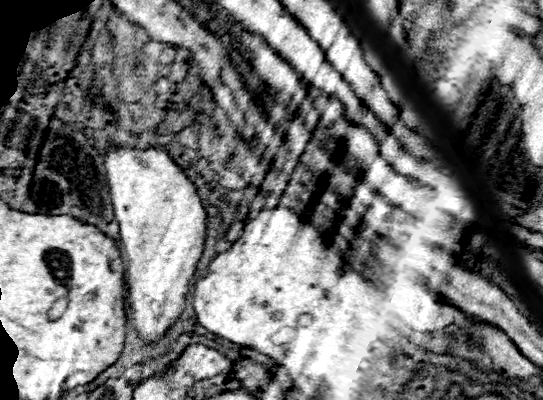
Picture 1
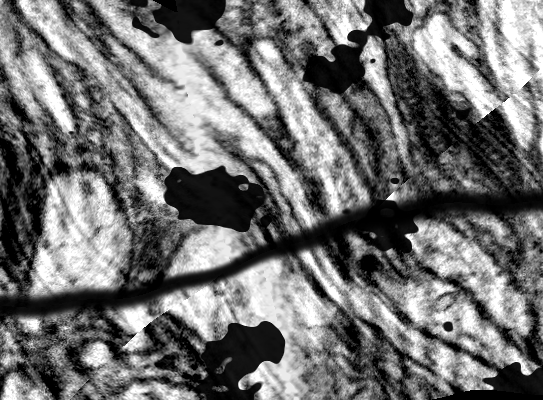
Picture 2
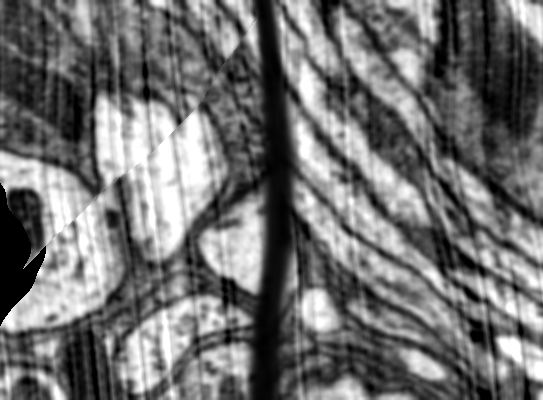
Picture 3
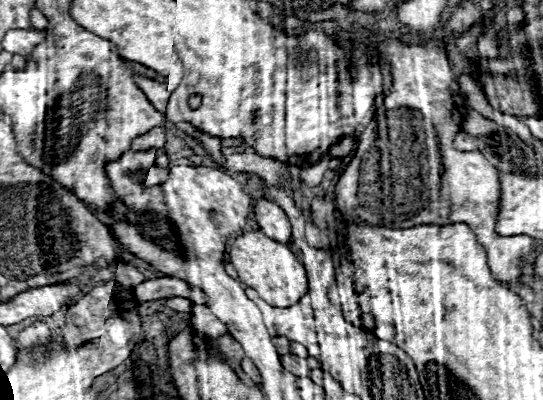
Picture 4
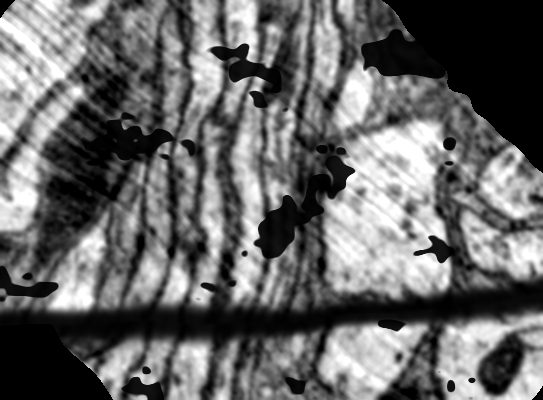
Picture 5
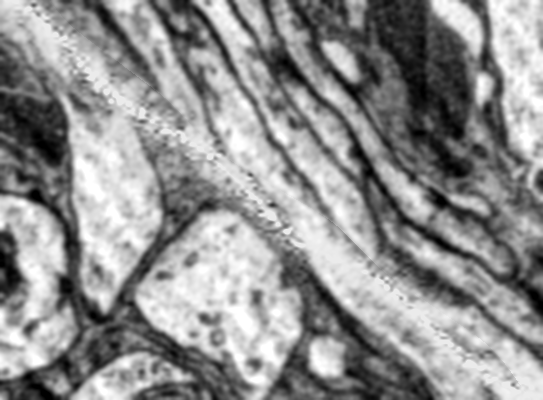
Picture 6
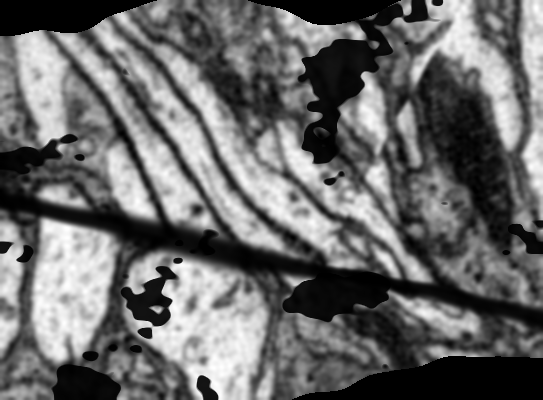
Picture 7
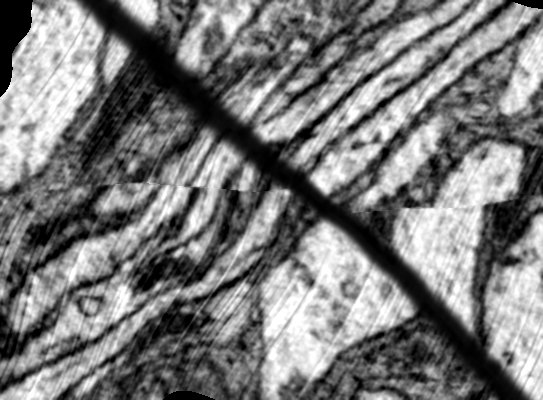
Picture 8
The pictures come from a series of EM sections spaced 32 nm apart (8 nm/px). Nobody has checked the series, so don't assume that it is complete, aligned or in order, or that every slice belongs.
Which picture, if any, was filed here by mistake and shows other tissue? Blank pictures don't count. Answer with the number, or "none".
4

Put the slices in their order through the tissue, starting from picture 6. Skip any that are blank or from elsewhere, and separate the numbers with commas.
6, 3, 5, 1, 2, 8, 7

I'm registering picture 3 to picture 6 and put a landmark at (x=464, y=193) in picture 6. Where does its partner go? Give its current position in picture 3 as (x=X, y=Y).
(x=532, y=194)

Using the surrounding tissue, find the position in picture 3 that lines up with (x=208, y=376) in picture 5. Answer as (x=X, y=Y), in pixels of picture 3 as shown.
(x=217, y=3)

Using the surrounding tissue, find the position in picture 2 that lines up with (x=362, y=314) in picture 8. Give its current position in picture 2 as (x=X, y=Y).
(x=203, y=311)

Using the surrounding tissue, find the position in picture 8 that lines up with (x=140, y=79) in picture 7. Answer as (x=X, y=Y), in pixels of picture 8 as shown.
(x=432, y=55)

